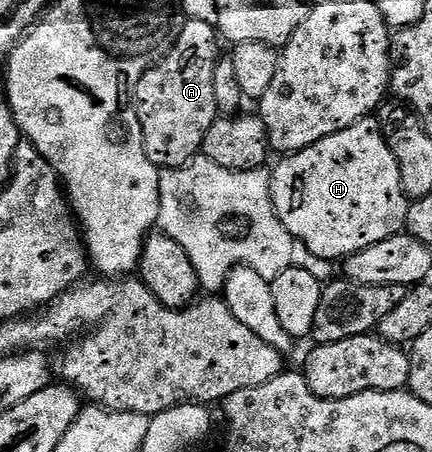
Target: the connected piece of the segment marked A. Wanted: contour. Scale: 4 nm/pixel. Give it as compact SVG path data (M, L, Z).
M188 18L182 28L182 36L174 44L174 48L159 64L152 66L138 80L134 101L138 120L142 124L142 136L146 144L146 156L161 171L176 170L186 166L203 151L206 132L210 132L210 124L218 117L216 97L214 96L214 70L220 63L221 35L211 22L203 22L197 18Z

